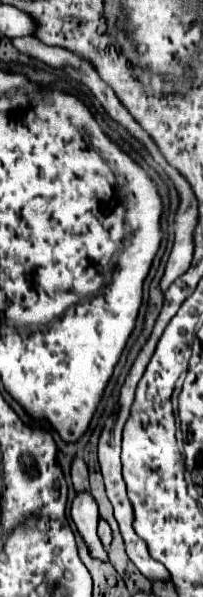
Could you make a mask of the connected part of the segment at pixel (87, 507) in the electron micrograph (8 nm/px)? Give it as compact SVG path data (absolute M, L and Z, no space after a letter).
M86 491L76 493L76 497L72 501L70 515L72 515L72 521L74 521L76 529L80 531L80 535L88 543L92 557L108 561L108 555L102 549L102 543L100 543L100 539L96 535L96 525L98 525L100 515L98 515L98 503L94 501L94 497L90 493L86 493Z

